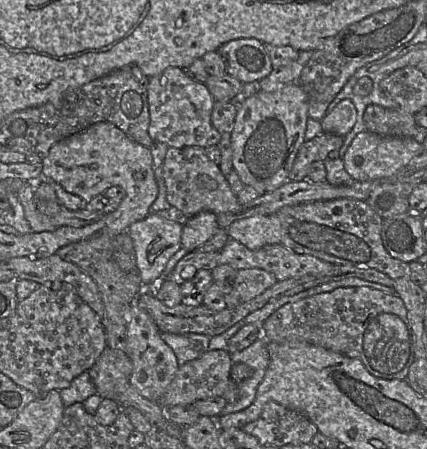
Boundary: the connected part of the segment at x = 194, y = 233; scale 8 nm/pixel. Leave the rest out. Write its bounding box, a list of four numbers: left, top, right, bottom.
[181,211,219,251]

